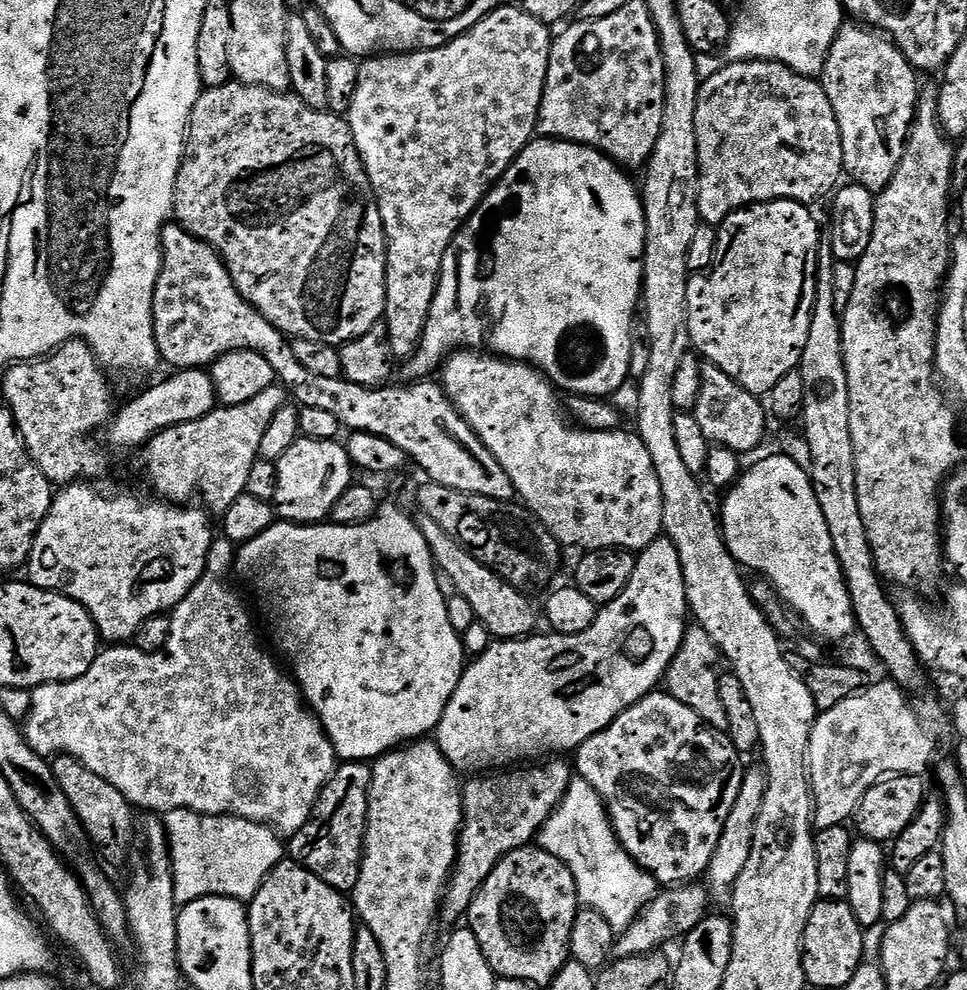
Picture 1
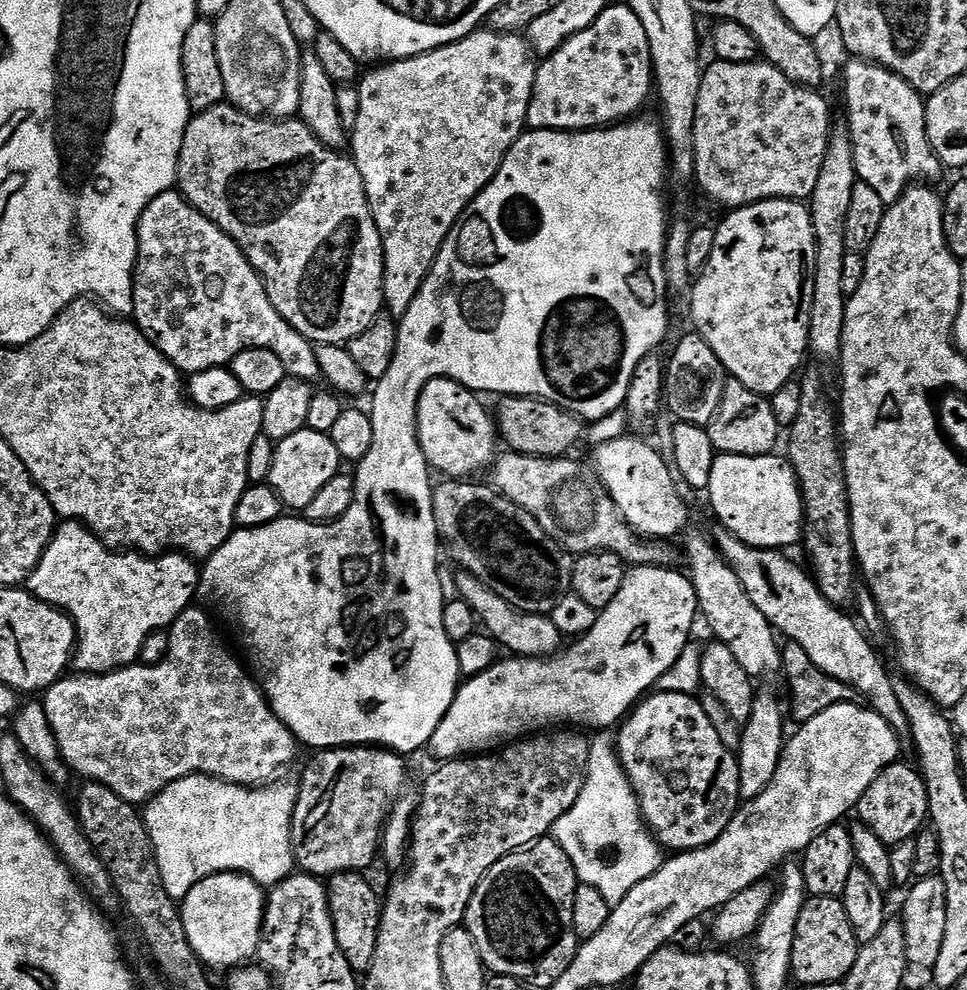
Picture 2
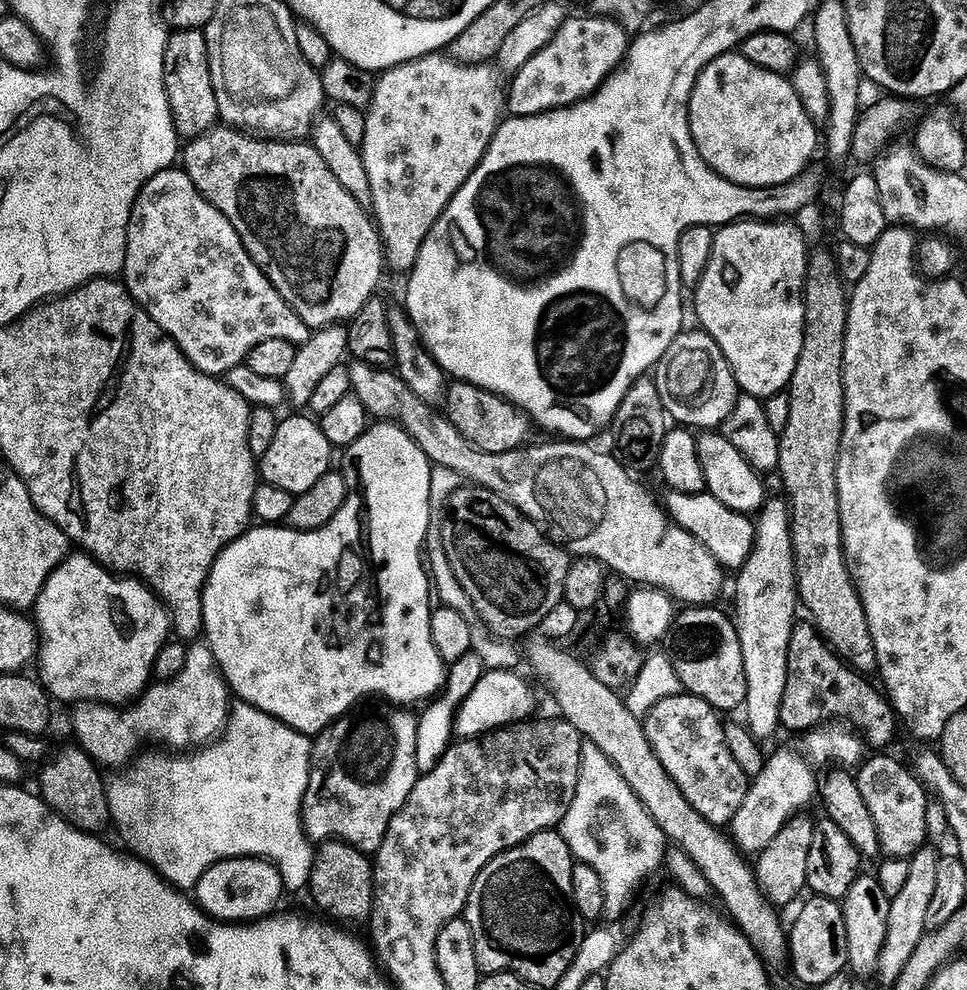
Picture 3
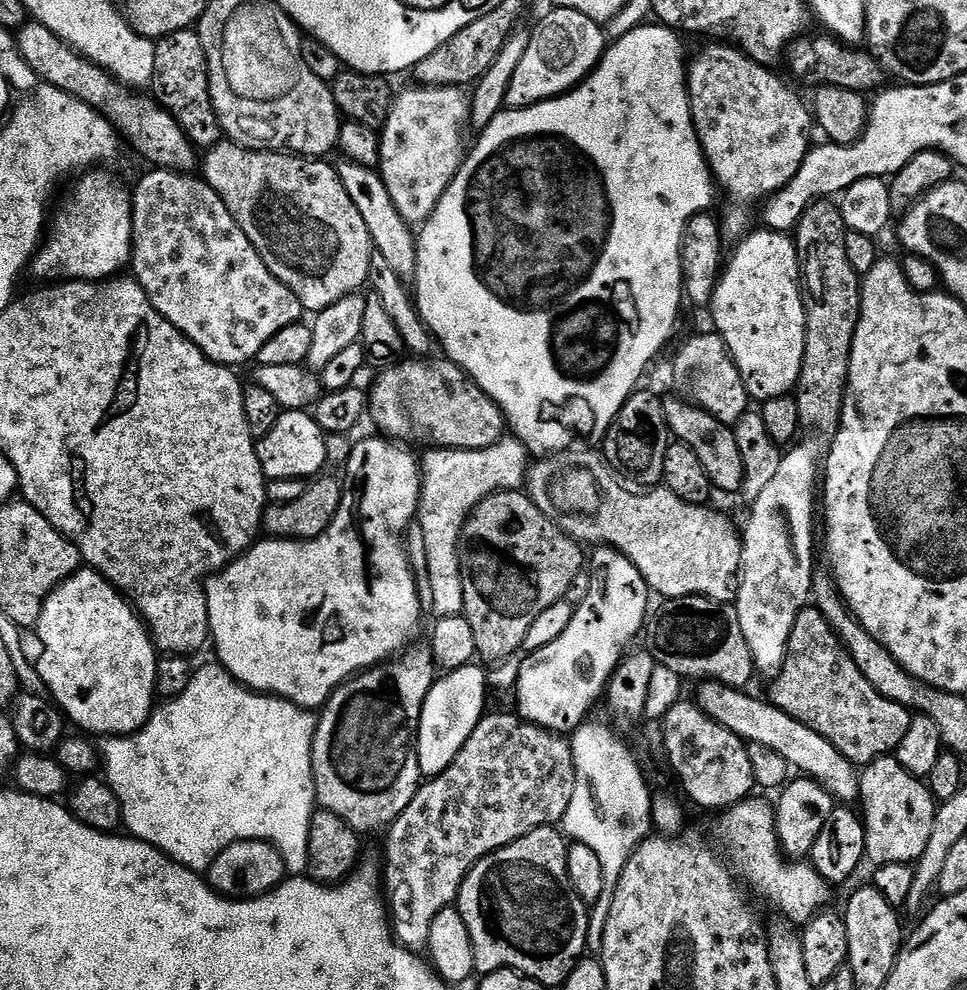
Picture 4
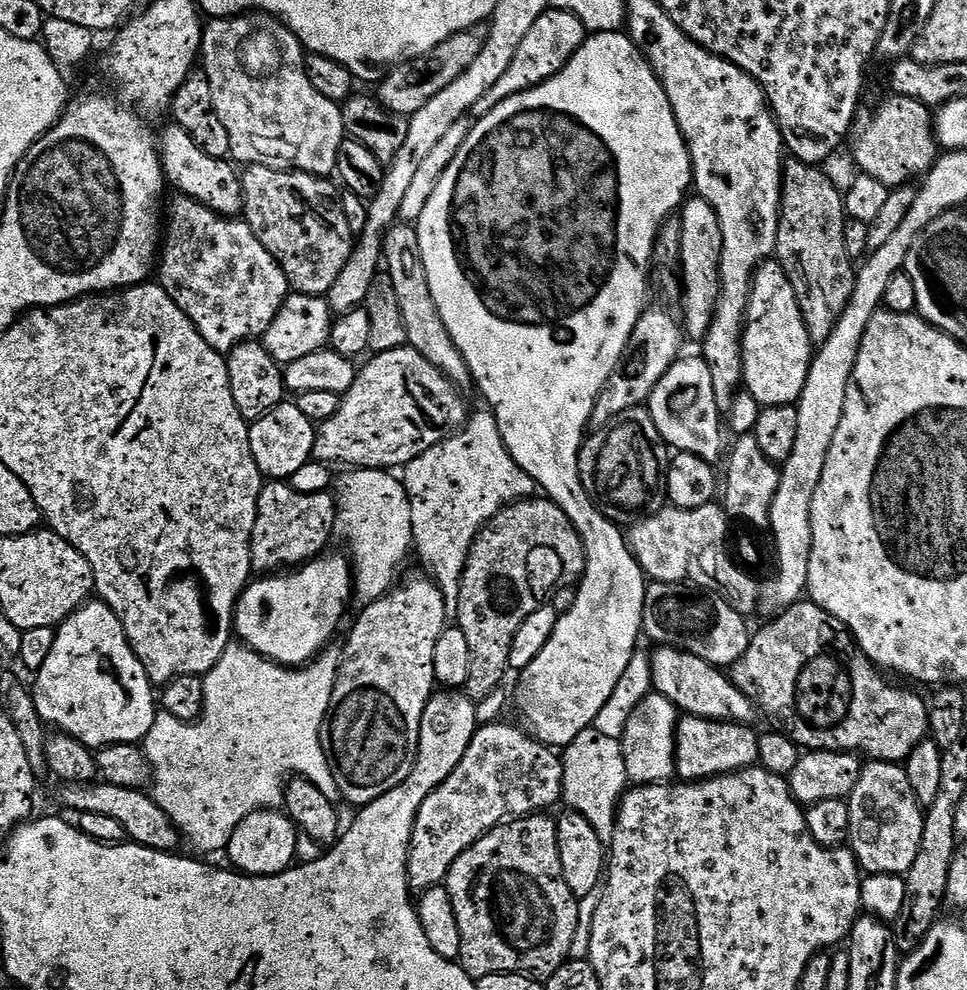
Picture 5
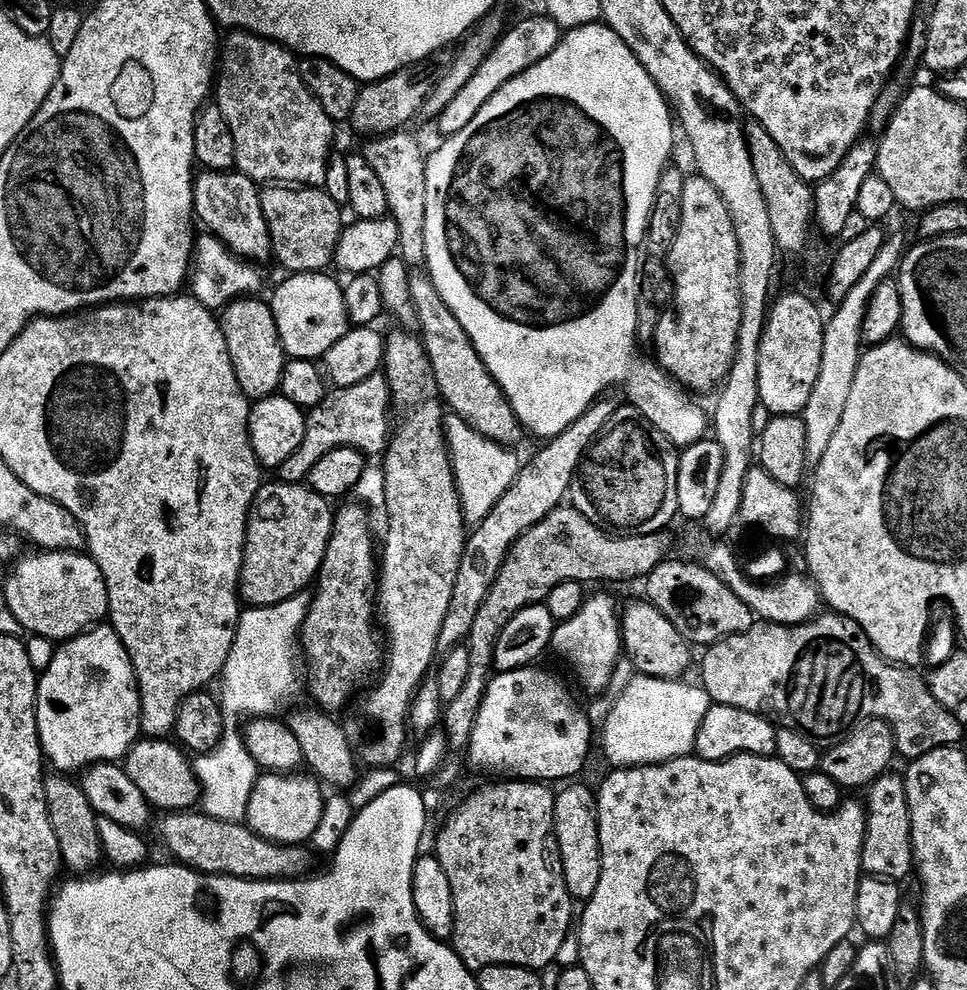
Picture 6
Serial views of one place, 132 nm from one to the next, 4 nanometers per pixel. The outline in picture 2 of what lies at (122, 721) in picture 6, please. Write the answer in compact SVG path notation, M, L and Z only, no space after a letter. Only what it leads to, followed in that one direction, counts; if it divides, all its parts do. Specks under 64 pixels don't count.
M64 522L57 527L56 533L52 535L52 541L48 544L42 558L38 562L38 566L32 571L32 576L26 581L27 587L33 596L36 596L42 602L59 608L61 612L72 617L72 623L76 626L76 651L74 653L74 668L80 674L103 674L105 672L116 672L120 668L129 667L140 659L140 651L146 642L146 638L150 638L150 634L155 632L163 632L171 629L171 626L179 616L188 609L193 603L192 599L197 599L198 589L200 586L201 569L196 568L197 561L187 554L181 554L175 550L169 550L155 558L143 555L135 550L113 550L106 547L100 539L88 528L79 522Z

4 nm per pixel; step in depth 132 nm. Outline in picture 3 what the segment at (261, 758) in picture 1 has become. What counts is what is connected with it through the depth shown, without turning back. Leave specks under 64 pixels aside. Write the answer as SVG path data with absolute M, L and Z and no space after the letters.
M196 642L189 647L186 666L173 680L156 682L135 702L127 706L84 702L72 716L79 747L97 765L120 768L128 764L147 744L165 744L168 748L200 750L223 737L230 715L230 689L220 672L212 649L207 643Z

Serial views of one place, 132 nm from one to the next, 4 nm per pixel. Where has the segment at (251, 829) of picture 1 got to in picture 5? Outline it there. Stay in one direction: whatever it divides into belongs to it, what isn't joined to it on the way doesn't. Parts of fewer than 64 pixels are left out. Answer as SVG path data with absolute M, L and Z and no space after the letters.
M233 642L229 644L228 649L222 654L219 662L208 671L208 675L203 677L204 712L201 714L199 720L187 724L178 718L174 718L174 714L163 710L157 711L154 726L149 730L147 736L144 737L142 748L147 755L148 763L154 769L154 787L156 786L156 792L154 791L155 802L171 818L177 828L180 829L181 837L187 843L189 840L194 847L201 848L204 852L216 852L219 848L220 851L227 849L229 838L246 817L255 812L261 812L264 808L276 810L283 805L284 785L293 774L314 782L314 786L318 786L318 790L322 790L322 794L326 794L328 800L336 802L341 799L342 784L338 779L337 773L334 771L333 761L330 759L329 753L326 751L325 741L322 739L322 733L325 731L326 721L332 707L336 673L339 670L340 665L336 663L336 652L329 652L326 648L307 666L285 666L277 664L274 660L266 659L266 657L257 653L255 649L245 646L243 643Z

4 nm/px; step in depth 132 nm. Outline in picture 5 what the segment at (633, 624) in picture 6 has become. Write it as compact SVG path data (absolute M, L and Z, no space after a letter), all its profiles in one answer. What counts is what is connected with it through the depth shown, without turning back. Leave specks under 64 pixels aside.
M660 646L655 650L657 652L652 656L652 684L656 688L653 689L659 695L665 696L681 713L701 716L707 720L726 720L734 724L747 725L751 725L752 719L758 716L756 705L751 704L746 694L742 694L742 690L738 690L731 679L715 664L707 664L702 658L673 646Z

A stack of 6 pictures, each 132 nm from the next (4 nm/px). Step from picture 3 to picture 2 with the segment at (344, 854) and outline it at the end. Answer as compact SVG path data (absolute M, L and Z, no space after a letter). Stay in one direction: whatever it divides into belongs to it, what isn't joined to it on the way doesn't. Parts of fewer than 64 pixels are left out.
M340 872L336 876L327 877L326 887L328 889L328 905L330 906L330 914L334 922L334 938L338 938L338 947L342 949L342 955L346 958L346 962L350 962L350 966L358 974L367 974L374 962L375 951L378 950L378 934L380 933L380 909L382 907L381 893L376 893L376 888L367 880L367 875L358 872Z

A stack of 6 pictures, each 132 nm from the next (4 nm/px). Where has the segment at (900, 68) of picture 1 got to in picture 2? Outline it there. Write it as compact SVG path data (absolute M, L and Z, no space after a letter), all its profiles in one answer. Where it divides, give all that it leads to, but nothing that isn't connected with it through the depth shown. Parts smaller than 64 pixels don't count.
M855 58L847 62L849 64L844 68L844 108L848 111L846 127L852 138L856 175L859 183L870 186L870 190L878 193L878 198L882 198L885 206L894 204L907 188L917 182L936 182L932 180L938 179L942 173L940 159L932 153L926 134L926 100L888 68Z

